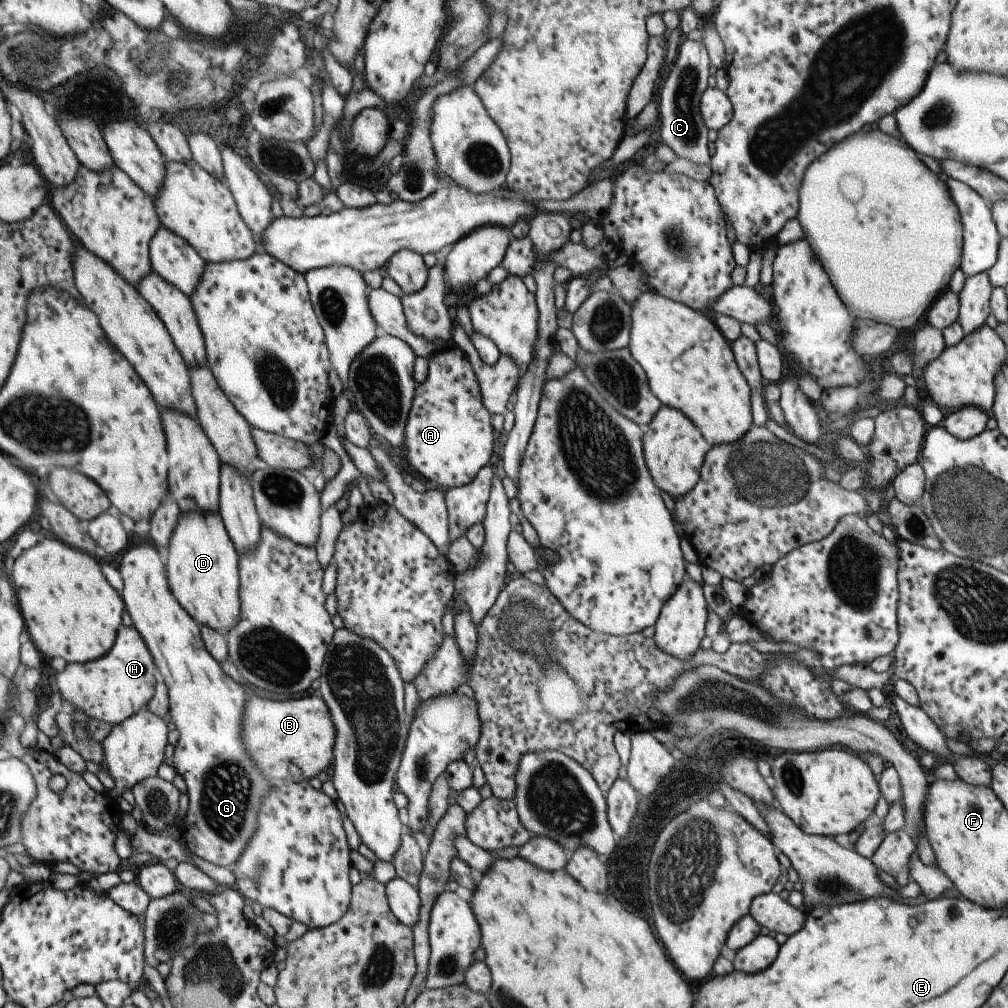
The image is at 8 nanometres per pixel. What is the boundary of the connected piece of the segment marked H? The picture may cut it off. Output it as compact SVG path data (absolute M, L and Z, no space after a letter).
M129 626L121 628L116 638L116 644L113 645L109 654L98 658L96 661L86 663L67 662L62 671L55 672L54 677L56 678L58 692L61 694L64 703L70 705L70 709L74 707L93 720L115 726L147 708L156 693L156 684L160 679L158 670L156 659L152 655L152 651L149 650L148 643L145 642L140 631L134 626Z

